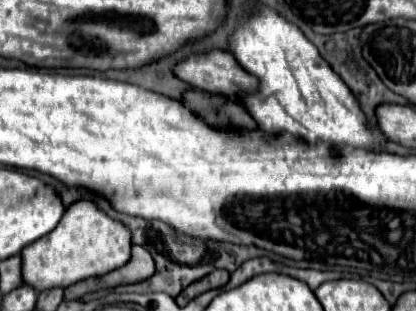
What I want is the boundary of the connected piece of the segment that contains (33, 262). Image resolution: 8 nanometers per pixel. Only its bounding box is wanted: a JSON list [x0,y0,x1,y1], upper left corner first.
[21,200,129,292]

